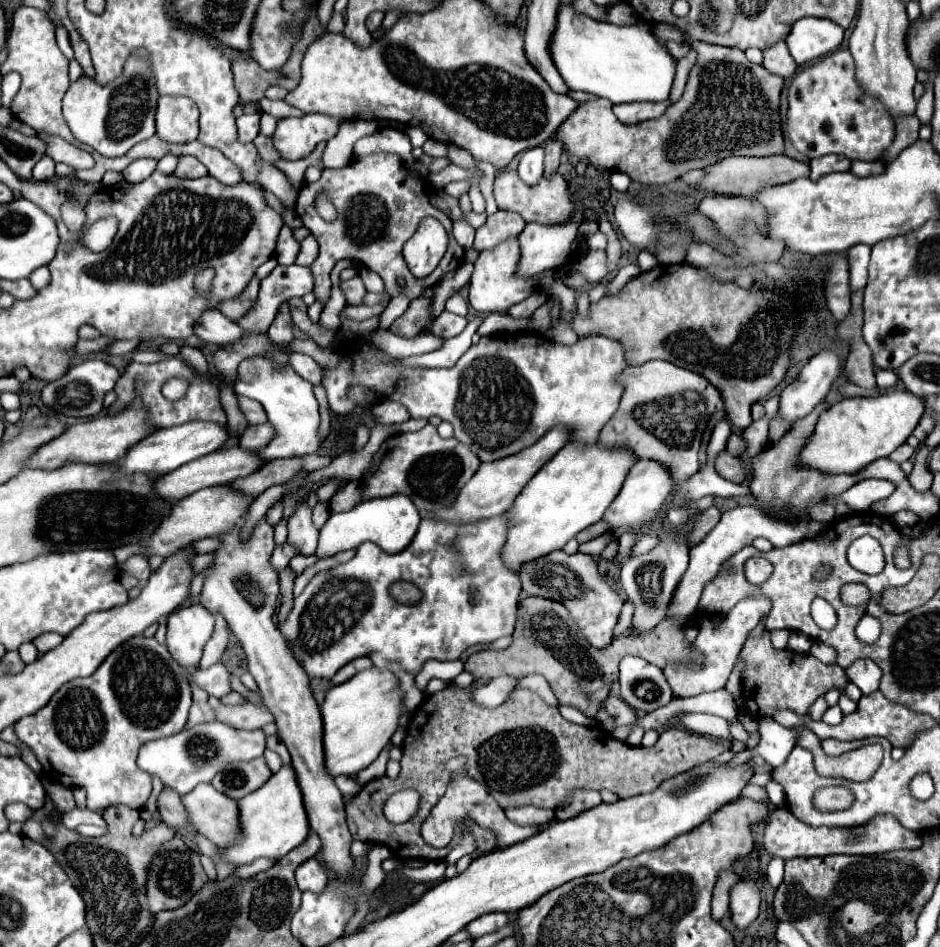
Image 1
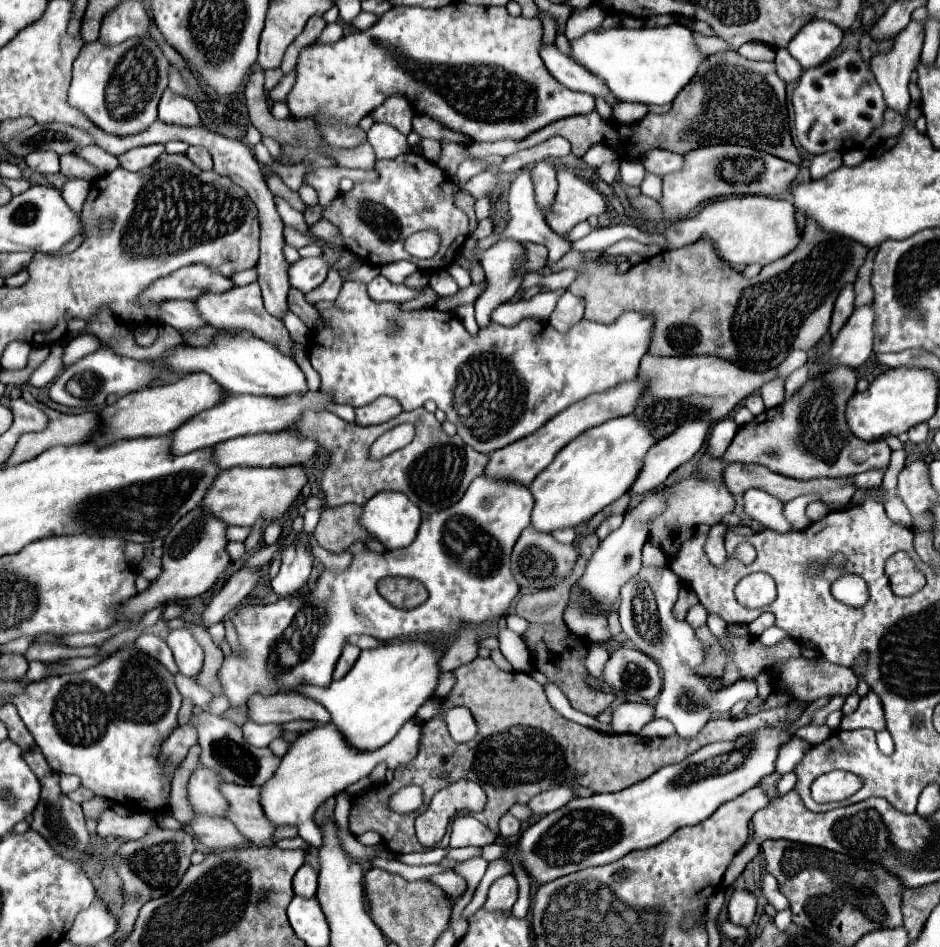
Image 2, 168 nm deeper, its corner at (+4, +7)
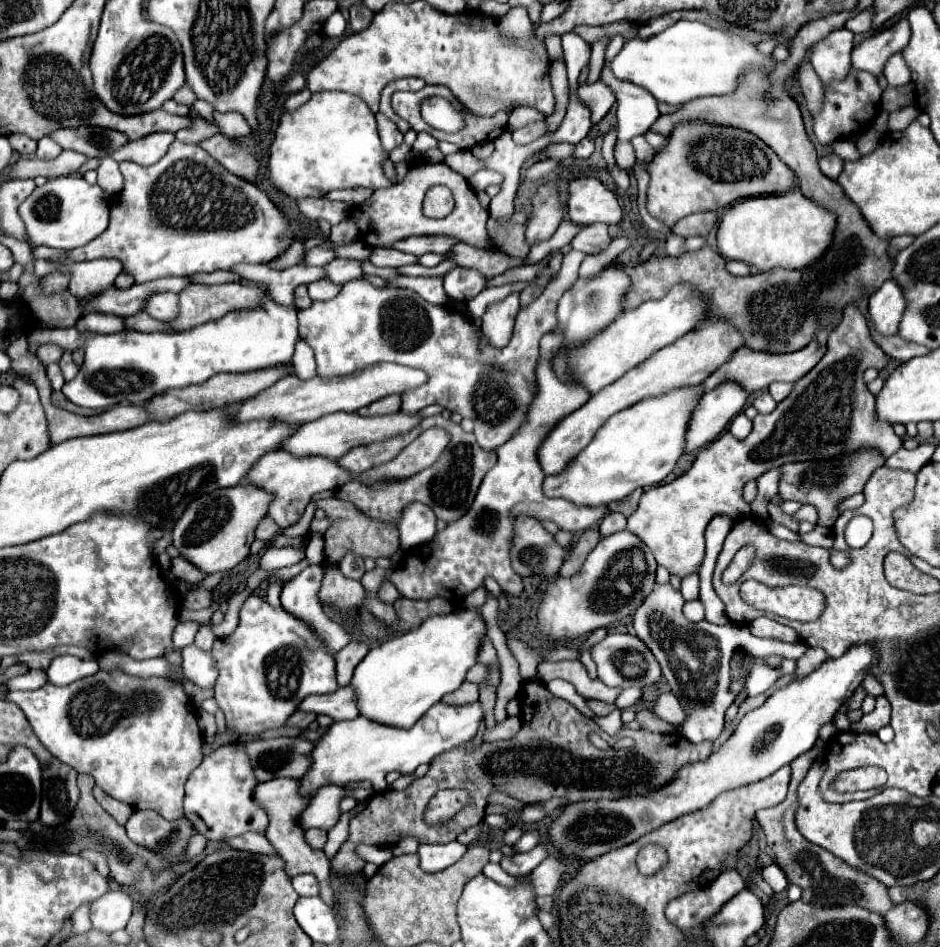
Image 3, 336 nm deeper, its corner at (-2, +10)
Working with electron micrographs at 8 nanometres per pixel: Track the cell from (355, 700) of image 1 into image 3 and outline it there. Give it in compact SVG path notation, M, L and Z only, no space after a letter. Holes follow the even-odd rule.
M463 609L461 613L433 615L421 627L373 647L351 679L361 715L401 729L413 727L431 705L463 685L467 671L477 663L485 635L487 627L481 613Z

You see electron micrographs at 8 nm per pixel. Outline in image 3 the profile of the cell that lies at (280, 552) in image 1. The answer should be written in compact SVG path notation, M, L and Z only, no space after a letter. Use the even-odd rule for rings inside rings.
M203 625L203 627L199 629L197 637L195 637L195 645L197 645L199 649L203 649L203 651L209 651L209 649L213 647L213 641L215 641L215 635L213 635L211 627L209 627L209 625Z

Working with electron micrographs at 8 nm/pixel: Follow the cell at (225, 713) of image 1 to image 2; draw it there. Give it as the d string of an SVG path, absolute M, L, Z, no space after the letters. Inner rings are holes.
M297 692L275 696L253 694L247 702L247 716L255 724L283 724L291 720L313 720L327 724L327 714L329 712L321 704Z

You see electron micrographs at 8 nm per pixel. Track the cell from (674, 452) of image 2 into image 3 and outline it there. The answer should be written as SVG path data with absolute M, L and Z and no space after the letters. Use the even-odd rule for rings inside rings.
M723 381L715 389L707 391L691 417L687 431L687 451L695 451L711 443L727 423L745 407L749 393L737 383Z

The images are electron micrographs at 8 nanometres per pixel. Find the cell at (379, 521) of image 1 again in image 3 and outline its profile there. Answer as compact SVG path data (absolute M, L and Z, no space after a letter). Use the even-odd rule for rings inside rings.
M411 503L397 529L399 529L399 537L401 537L401 547L403 549L413 549L413 547L419 547L423 545L425 541L431 541L437 533L437 527L435 527L435 513L433 509L429 509L429 505L423 505L423 503Z

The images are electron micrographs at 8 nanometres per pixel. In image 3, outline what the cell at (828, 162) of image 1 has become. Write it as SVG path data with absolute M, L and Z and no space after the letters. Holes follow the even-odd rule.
M827 155L827 157L819 159L819 167L821 167L823 175L827 175L829 179L837 179L843 169L843 159L837 155Z

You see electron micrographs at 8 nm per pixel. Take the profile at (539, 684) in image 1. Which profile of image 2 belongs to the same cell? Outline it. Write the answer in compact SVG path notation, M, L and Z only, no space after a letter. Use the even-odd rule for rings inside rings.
M547 682L547 684L543 686L543 690L545 690L545 696L547 696L549 704L551 704L563 718L567 718L567 720L571 720L571 722L577 722L577 724L583 724L583 726L589 726L589 728L595 728L595 730L601 730L601 732L611 732L609 724L599 724L595 718L591 718L591 716L587 716L587 714L583 714L583 712L573 710L571 704L569 704L569 700L563 696L563 692L561 692L555 684Z

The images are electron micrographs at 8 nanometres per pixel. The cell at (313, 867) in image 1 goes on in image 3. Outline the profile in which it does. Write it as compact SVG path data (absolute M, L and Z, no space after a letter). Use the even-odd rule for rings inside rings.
M303 873L303 875L295 875L291 879L293 889L301 895L301 897L313 897L319 895L319 883L311 873Z

